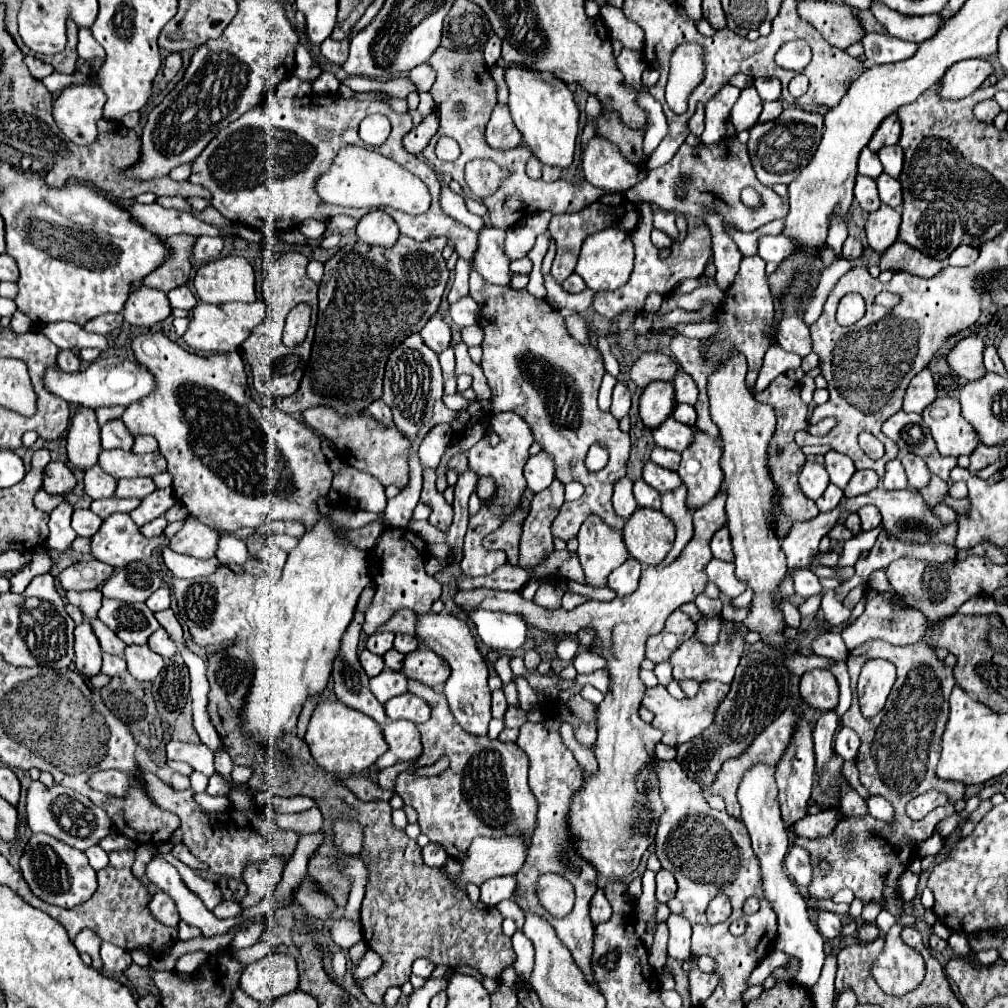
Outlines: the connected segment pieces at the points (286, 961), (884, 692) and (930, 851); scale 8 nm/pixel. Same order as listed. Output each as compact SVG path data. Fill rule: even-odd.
M269 954L241 974L241 990L257 1002L273 1002L299 988L297 964L289 954Z
M889 660L865 662L857 686L861 714L865 718L873 718L883 710L893 682L895 682L895 674L893 674L893 664Z
M933 834L929 840L917 844L917 852L919 852L919 856L937 856L943 848L943 842L945 842L943 836Z

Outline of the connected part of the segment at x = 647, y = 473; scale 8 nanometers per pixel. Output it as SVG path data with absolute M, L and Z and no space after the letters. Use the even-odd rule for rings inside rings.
M647 462L647 464L645 464L643 480L647 480L647 482L649 482L655 490L659 490L661 494L671 492L671 490L675 490L675 488L681 486L681 478L679 478L677 472L659 468L659 466L655 466L653 462Z

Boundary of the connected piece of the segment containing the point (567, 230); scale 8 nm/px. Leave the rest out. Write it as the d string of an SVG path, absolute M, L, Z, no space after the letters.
M623 200L623 204L619 204L619 206L595 202L595 204L587 206L581 212L553 216L551 222L549 222L549 234L557 242L557 256L555 256L555 262L553 262L553 268L551 268L551 274L555 276L555 280L561 284L565 278L571 276L571 272L575 270L575 264L577 264L577 256L579 256L581 244L583 244L583 240L587 236L591 236L591 234L595 234L599 230L611 228L611 226L619 226L621 220L623 220L623 216L625 216L625 232L633 232L635 226L639 224L639 208L633 202L627 202L627 200Z

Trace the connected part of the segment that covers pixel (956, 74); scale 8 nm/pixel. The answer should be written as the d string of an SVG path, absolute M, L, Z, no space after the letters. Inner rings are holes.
M963 60L947 70L939 82L939 94L947 100L965 98L967 94L973 94L973 90L977 90L991 74L995 74L995 70L989 60Z

